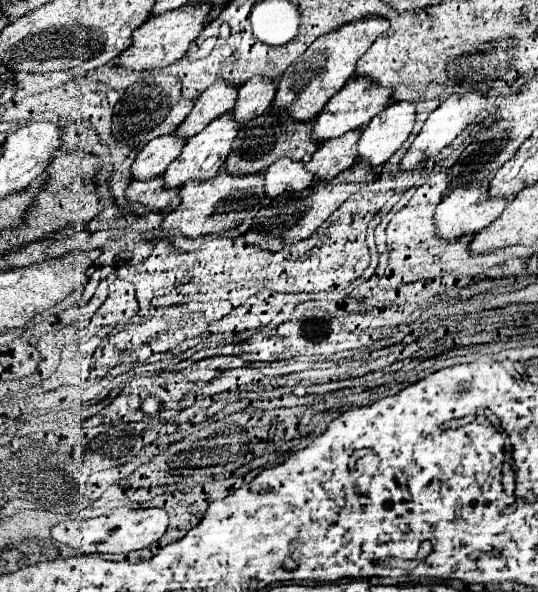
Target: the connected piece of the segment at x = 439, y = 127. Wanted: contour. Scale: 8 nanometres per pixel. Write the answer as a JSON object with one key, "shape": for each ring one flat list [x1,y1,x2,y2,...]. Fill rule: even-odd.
{"shape":[[469,92,469,94,465,94,465,96,449,96,435,112,429,114,427,122,423,124,421,134,415,138,413,146,409,148,409,152,407,152,405,158,401,160,399,168,401,168,401,170,411,170,411,168,415,168,415,164,419,164,421,160,439,154,445,146,449,146,449,144,465,130,465,126,467,126,471,120,475,120,477,112,479,112,485,104,487,104,487,98,485,98,483,94,479,94,479,92]]}

